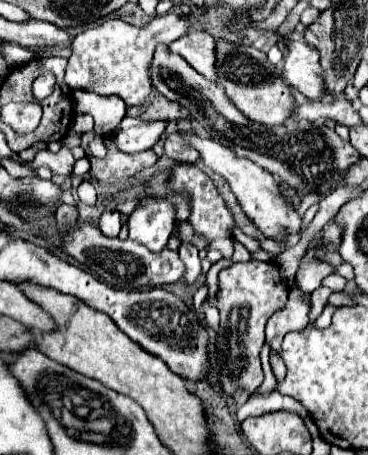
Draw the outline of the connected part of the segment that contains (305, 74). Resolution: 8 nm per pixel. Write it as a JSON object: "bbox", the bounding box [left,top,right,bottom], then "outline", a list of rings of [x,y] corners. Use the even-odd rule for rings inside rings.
{"bbox":[280,40,324,100],"outline":[[[286,40],[286,54],[282,58],[280,76],[284,82],[298,92],[302,92],[310,100],[324,98],[324,82],[322,70],[318,62],[318,52],[306,42]]]}

